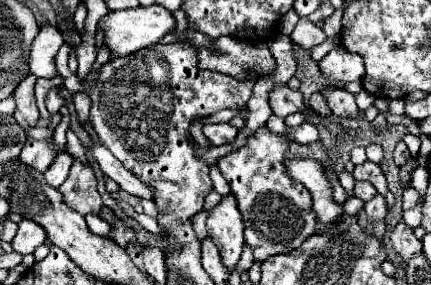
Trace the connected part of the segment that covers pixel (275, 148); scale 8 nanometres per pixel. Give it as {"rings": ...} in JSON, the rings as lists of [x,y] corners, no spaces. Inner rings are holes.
{"rings":[[[267,125],[259,127],[243,147],[227,153],[217,161],[221,175],[227,179],[231,193],[237,199],[237,207],[243,215],[245,225],[245,243],[251,245],[255,261],[293,251],[311,233],[315,233],[317,215],[313,211],[311,193],[287,175],[285,161],[289,158],[315,159],[324,168],[325,175],[332,177],[334,200],[343,205],[349,199],[349,193],[340,185],[337,176],[331,170],[327,151],[321,141],[309,145],[291,143],[283,135],[269,131]]]}

